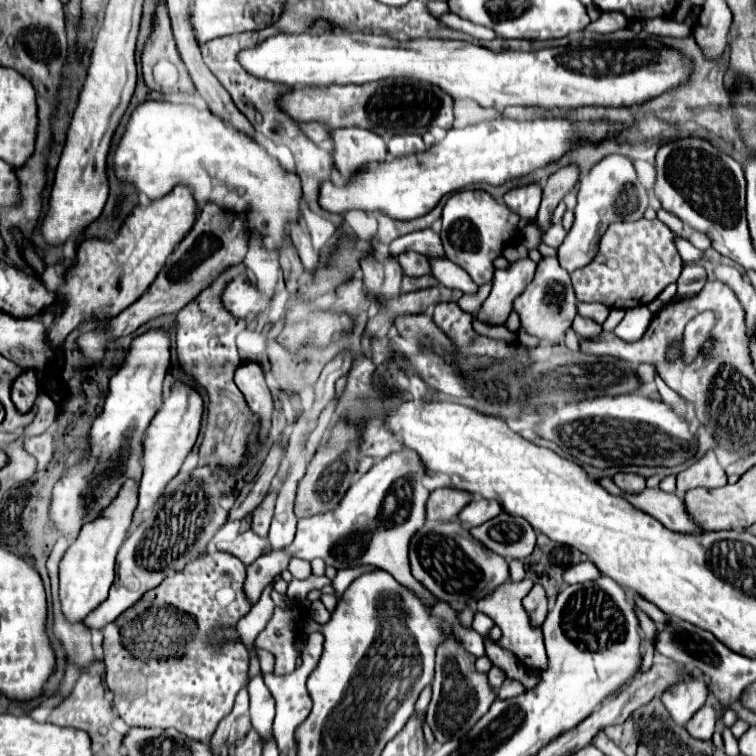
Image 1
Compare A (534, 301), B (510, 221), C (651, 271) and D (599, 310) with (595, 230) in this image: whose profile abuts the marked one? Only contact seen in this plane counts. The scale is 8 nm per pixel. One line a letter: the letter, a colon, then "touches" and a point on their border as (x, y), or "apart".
A: touches (562, 267)
B: apart
C: touches (618, 221)
D: apart

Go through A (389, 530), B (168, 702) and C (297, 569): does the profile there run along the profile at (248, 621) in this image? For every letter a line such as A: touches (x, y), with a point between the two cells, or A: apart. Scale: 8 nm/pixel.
A: touches (260, 593)
B: touches (244, 615)
C: apart

